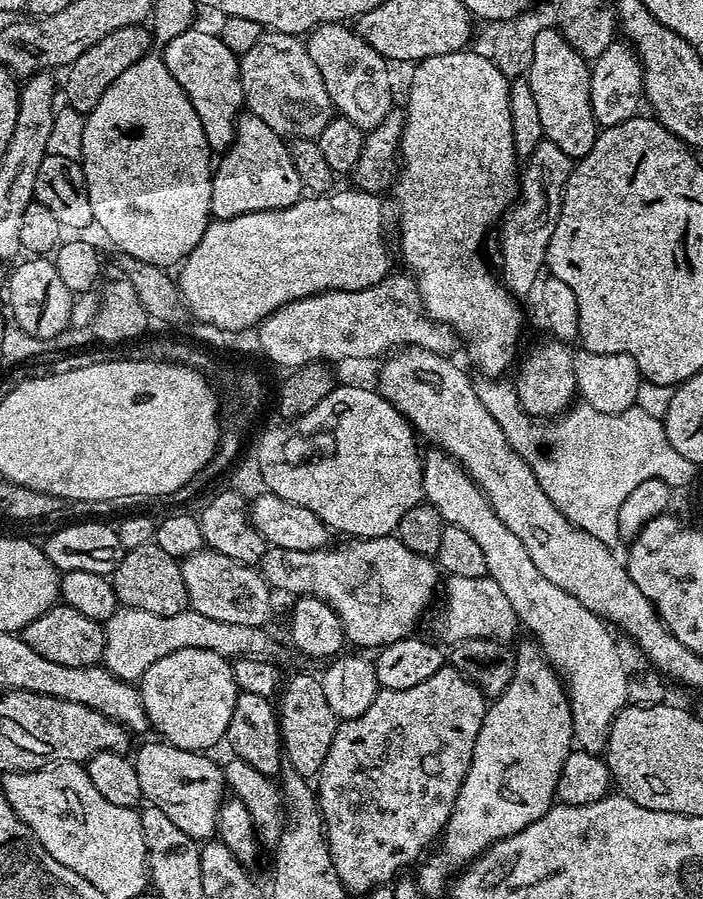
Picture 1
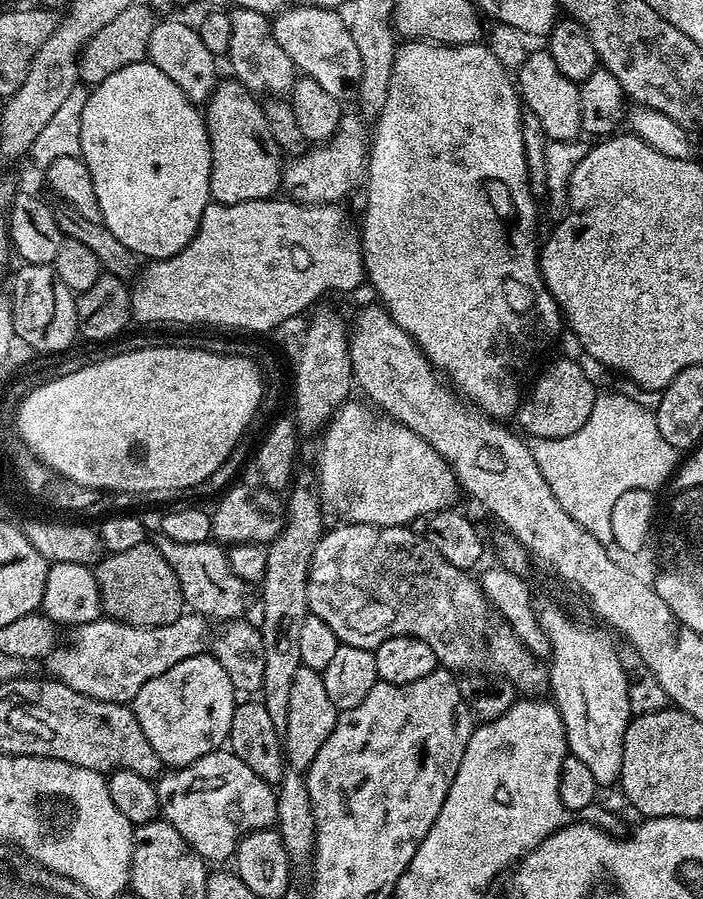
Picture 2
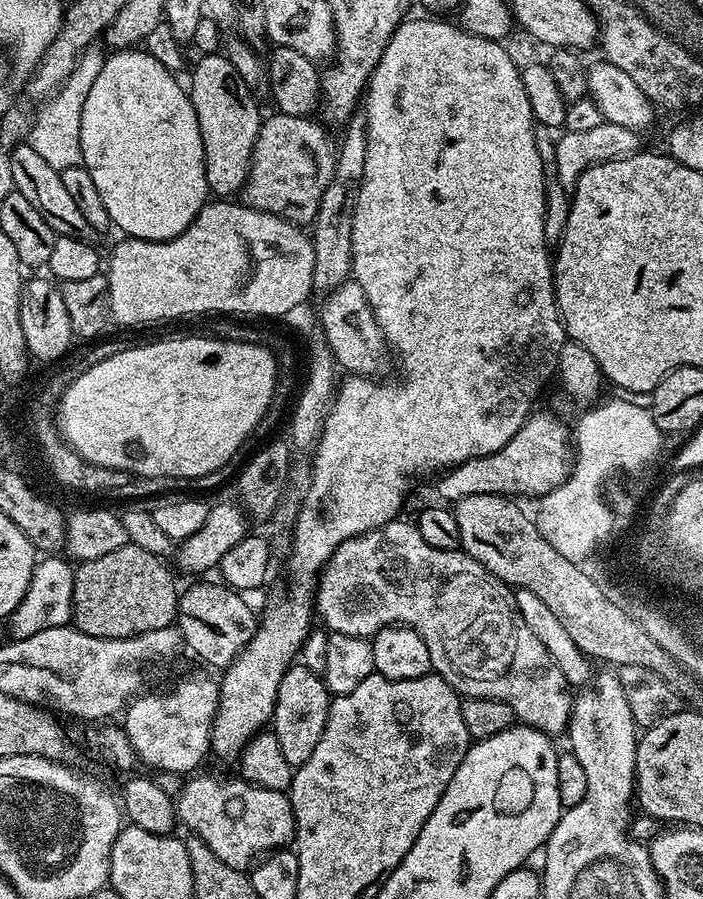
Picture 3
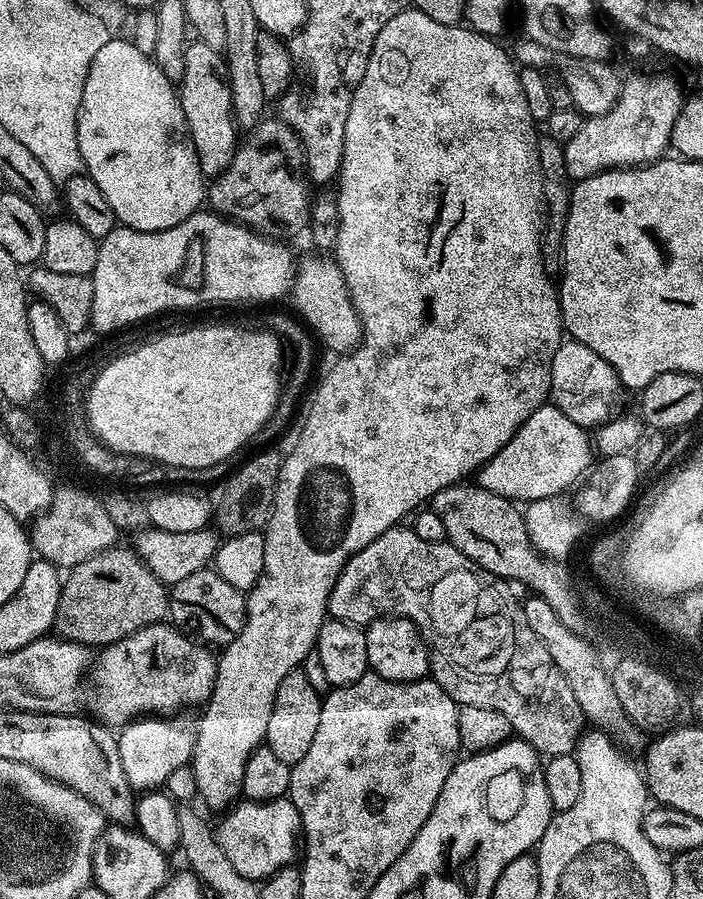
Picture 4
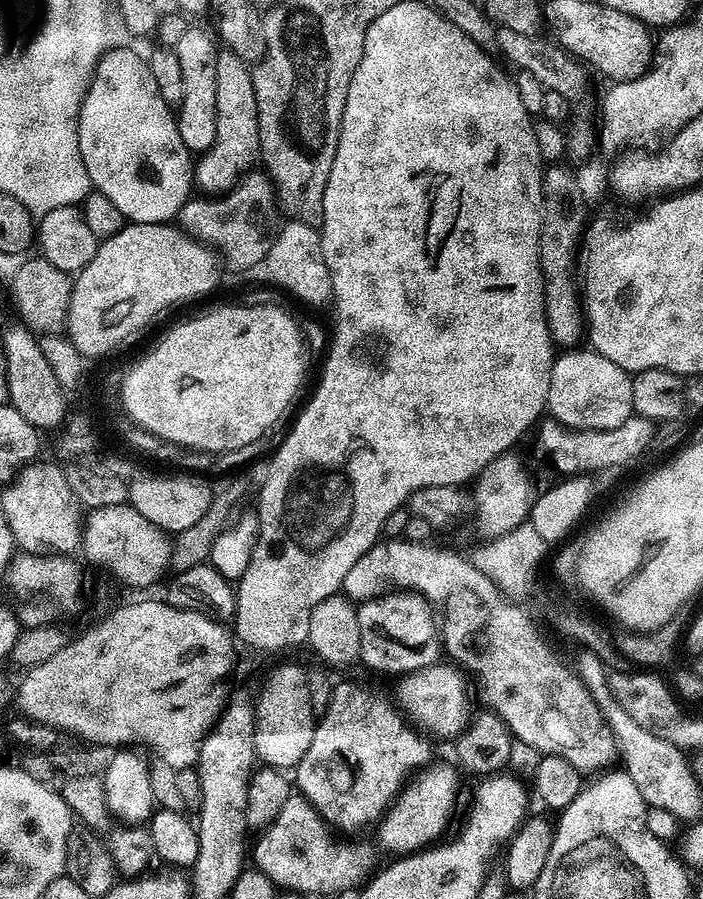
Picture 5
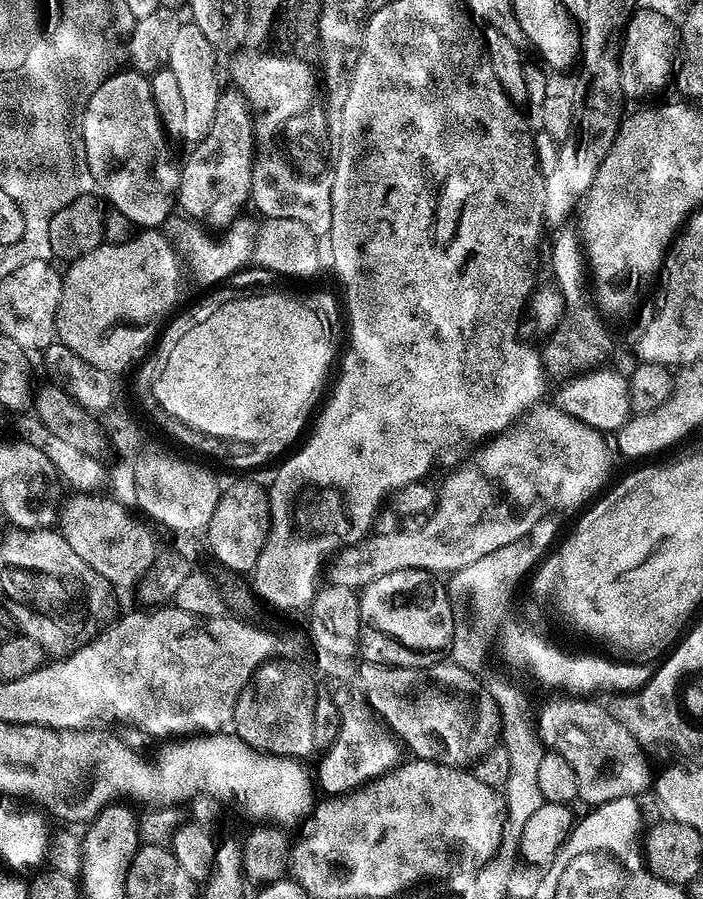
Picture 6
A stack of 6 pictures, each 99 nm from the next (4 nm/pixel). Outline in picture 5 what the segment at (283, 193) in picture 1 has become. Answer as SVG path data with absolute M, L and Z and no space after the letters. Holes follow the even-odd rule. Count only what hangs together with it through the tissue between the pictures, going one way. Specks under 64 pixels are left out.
M189 26L186 34L175 46L178 61L182 70L182 90L184 97L178 105L178 134L182 134L182 142L186 142L188 151L193 154L203 154L214 142L216 130L216 95L218 94L217 71L218 51L217 41L204 28Z

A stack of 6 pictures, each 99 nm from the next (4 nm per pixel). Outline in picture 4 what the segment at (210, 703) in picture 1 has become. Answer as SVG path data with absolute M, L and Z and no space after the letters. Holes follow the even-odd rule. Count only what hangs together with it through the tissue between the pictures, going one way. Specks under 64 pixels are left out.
M138 718L130 724L119 729L116 741L118 742L118 758L122 762L122 771L126 774L126 782L137 793L143 794L165 787L164 783L179 770L187 765L192 758L193 733L176 724L170 724L166 718Z

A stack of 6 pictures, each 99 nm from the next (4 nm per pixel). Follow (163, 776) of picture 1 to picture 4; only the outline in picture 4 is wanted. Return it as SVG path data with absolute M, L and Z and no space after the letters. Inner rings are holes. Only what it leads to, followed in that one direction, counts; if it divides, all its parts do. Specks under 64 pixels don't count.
M244 800L237 803L228 814L220 828L218 824L215 834L217 842L222 846L222 854L230 858L230 866L234 866L238 874L253 882L264 882L276 872L289 867L295 856L297 859L302 829L300 815L291 800Z

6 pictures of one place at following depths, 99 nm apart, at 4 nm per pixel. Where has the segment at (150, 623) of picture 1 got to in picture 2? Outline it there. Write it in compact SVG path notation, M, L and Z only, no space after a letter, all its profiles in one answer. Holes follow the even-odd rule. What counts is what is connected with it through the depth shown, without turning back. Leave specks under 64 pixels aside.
M185 614L166 626L153 628L101 618L73 627L72 641L61 643L48 653L46 672L49 677L60 680L82 695L127 705L136 697L138 690L150 682L150 678L166 674L170 666L178 666L178 662L186 662L186 658L201 655L210 636L208 627L209 621L195 614Z

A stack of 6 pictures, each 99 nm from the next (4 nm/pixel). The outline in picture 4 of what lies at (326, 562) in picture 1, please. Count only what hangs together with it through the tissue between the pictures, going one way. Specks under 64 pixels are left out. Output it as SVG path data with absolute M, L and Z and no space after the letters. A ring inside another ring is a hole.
M411 528L386 530L370 546L358 550L346 562L328 599L328 616L348 624L367 626L377 618L406 616L413 620L428 646L430 676L457 705L486 706L498 710L510 722L513 733L545 757L570 756L586 728L582 706L570 690L570 682L554 666L546 646L530 630L521 601L516 601L509 581L490 574L453 544L422 542Z

